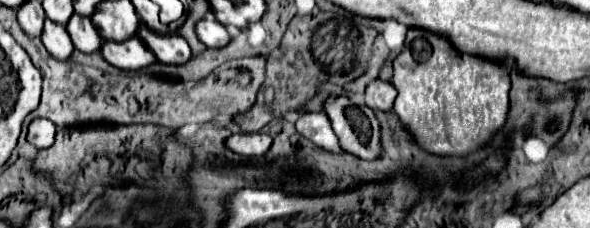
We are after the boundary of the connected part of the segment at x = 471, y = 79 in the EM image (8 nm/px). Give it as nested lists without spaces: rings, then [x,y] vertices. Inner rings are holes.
[[[409,27],[401,53],[393,59],[391,83],[399,91],[395,113],[417,137],[417,141],[437,155],[467,155],[487,143],[505,123],[509,111],[511,67],[481,55],[461,53],[449,37]]]

